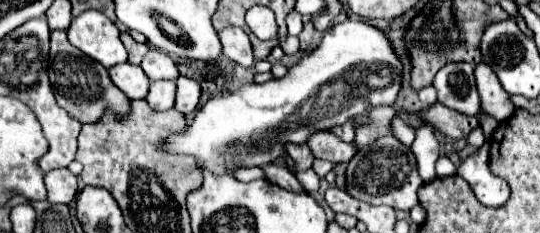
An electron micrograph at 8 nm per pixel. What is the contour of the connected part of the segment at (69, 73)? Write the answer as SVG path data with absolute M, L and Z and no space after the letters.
M51 31L51 57L49 57L49 81L53 95L57 99L57 105L65 109L73 119L81 123L93 123L103 117L105 111L113 111L115 117L127 117L131 109L131 99L125 97L109 81L107 69L81 53L77 47L73 47L67 39L65 31Z

